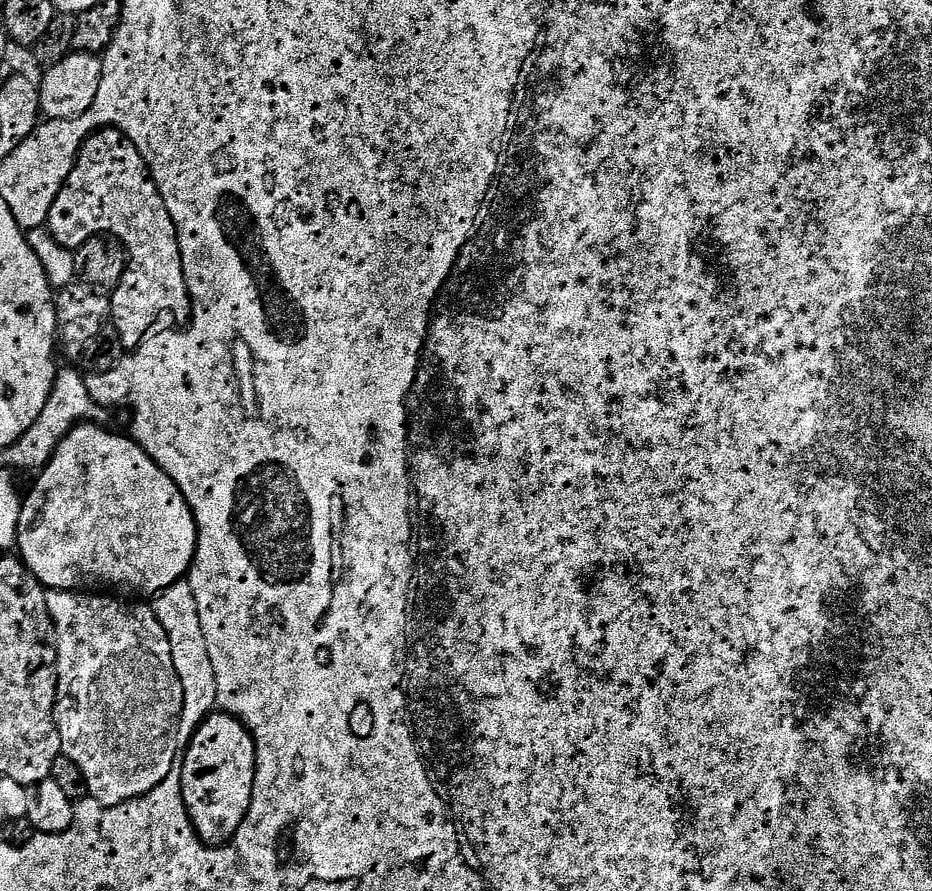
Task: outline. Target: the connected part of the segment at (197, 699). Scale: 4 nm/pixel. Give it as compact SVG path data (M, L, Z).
M178 579L168 587L164 587L162 591L153 595L150 603L155 616L162 622L162 628L166 630L170 639L174 668L179 681L183 684L183 706L176 738L173 740L172 763L169 765L173 772L168 774L158 786L139 797L144 800L144 816L152 816L152 844L198 844L202 839L190 822L185 800L178 789L178 776L175 771L184 764L184 750L188 747L197 726L205 717L211 715L217 705L216 676L208 657L206 639L202 634L196 598L191 592L188 580Z

